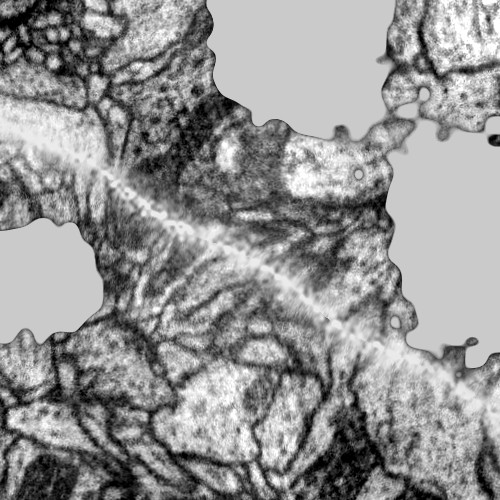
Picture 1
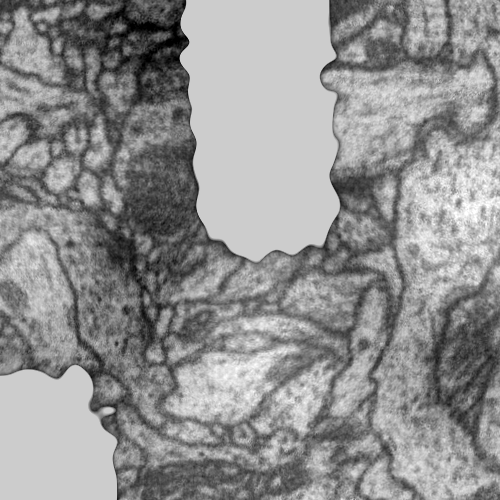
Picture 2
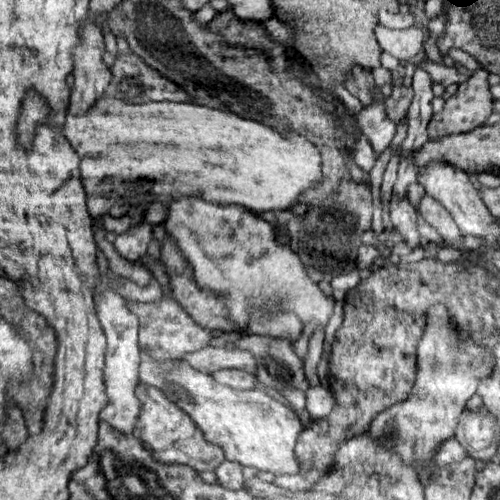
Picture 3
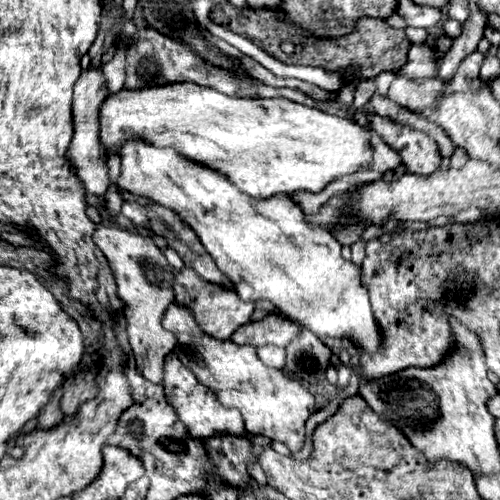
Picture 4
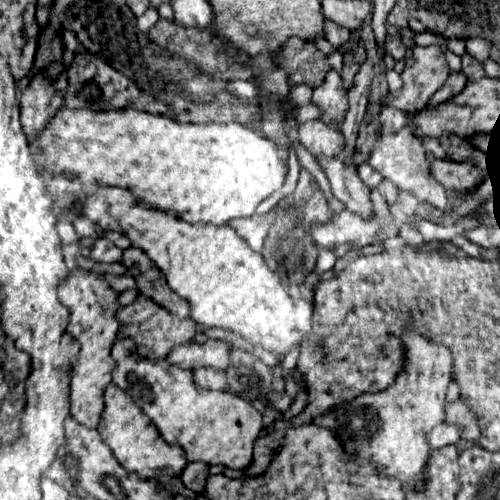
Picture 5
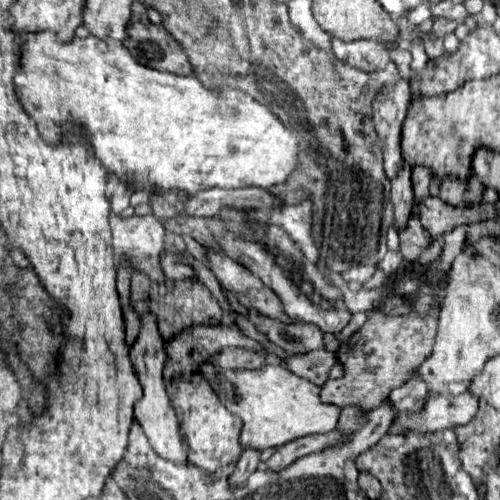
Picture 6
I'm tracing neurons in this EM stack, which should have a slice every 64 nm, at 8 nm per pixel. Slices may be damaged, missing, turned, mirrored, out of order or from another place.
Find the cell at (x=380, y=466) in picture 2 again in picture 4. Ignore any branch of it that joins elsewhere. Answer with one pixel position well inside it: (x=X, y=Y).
(x=122, y=469)

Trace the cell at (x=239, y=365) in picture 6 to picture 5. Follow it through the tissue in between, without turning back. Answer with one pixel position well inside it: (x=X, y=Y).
(x=209, y=379)

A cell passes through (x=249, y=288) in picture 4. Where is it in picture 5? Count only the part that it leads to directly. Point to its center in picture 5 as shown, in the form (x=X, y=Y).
(x=216, y=270)

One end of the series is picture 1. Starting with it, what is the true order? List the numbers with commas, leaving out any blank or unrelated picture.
1, 6, 2, 3, 5, 4

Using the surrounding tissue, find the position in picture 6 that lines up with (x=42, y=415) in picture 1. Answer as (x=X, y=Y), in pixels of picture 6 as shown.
(x=432, y=404)

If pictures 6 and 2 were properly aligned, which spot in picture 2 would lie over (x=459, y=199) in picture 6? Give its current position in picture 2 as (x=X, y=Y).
(x=30, y=168)

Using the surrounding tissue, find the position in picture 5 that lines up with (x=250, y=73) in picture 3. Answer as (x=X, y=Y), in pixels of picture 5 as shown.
(x=194, y=76)

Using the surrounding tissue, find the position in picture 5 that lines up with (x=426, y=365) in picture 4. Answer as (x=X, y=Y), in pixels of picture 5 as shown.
(x=383, y=392)

